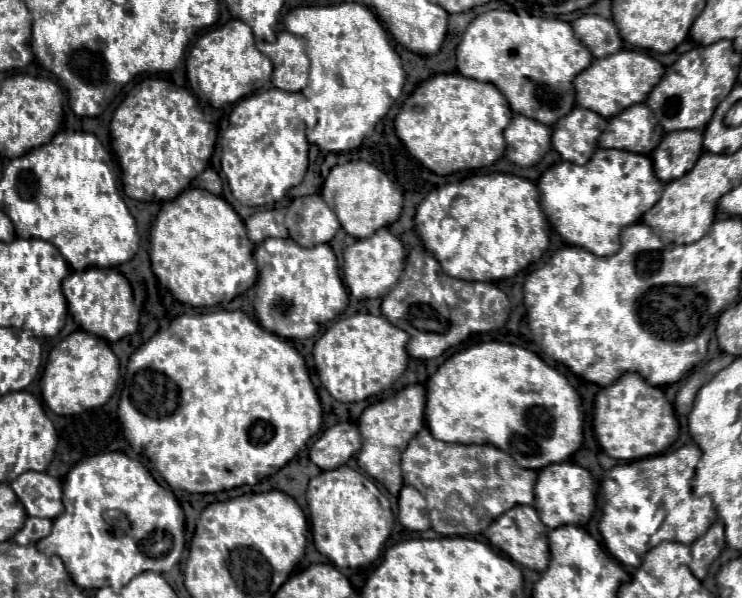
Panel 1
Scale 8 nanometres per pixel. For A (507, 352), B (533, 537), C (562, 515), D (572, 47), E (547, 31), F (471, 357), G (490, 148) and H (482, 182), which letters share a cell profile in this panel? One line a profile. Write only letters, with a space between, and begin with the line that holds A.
A F
B
C
D E
G
H

